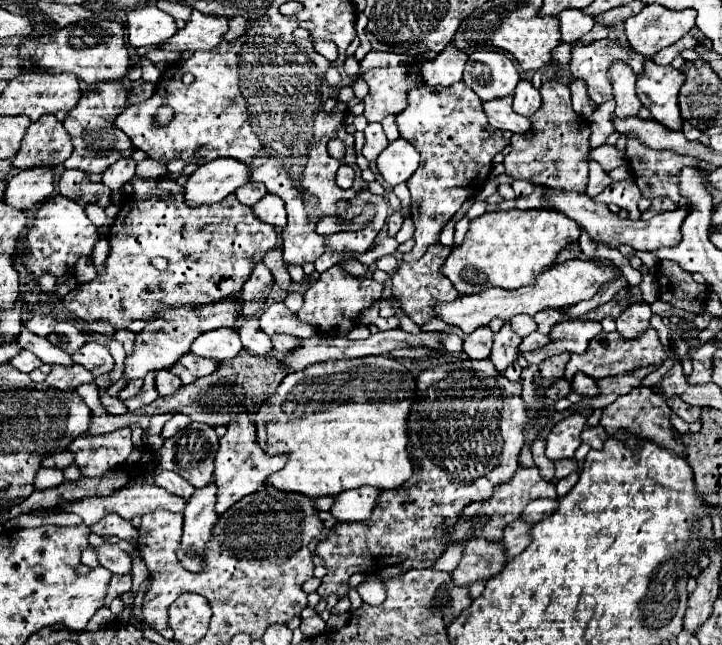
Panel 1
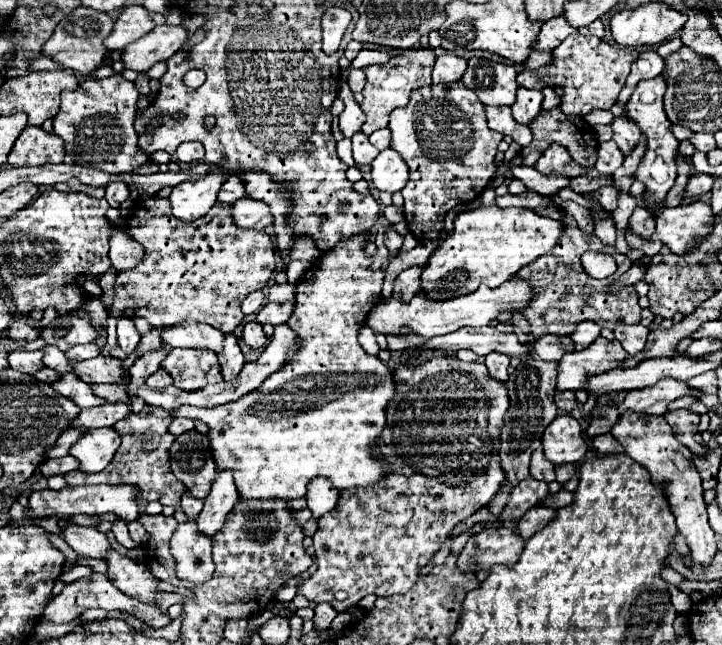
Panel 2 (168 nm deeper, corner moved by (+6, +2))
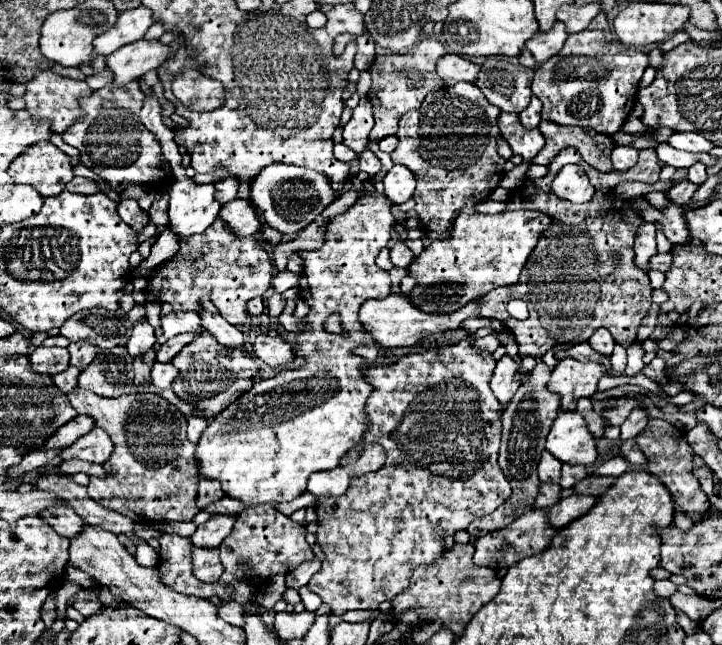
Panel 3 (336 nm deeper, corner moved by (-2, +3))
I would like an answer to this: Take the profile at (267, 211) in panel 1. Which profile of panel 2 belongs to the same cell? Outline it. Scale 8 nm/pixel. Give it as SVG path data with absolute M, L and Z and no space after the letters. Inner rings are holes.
M251 197L239 199L233 205L233 219L239 227L245 227L245 229L267 231L269 227L273 227L273 215L269 211L269 205Z

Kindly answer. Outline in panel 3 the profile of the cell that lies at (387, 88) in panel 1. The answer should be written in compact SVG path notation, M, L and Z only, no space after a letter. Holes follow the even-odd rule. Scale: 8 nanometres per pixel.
M423 38L415 46L415 56L383 54L383 56L375 58L375 62L369 68L371 78L373 78L373 84L369 90L369 100L373 104L373 118L375 118L375 126L369 132L369 140L379 142L385 136L393 136L397 132L397 122L399 122L401 114L405 114L409 110L417 110L427 94L431 94L433 90L441 90L445 86L445 82L441 82L441 78L435 72L437 60L443 54L447 54L447 52L439 40Z

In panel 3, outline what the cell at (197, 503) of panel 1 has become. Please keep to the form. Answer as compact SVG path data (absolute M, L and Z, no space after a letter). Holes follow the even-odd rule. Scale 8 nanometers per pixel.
M193 548L193 574L201 582L217 582L223 574L219 550L197 550L197 548Z

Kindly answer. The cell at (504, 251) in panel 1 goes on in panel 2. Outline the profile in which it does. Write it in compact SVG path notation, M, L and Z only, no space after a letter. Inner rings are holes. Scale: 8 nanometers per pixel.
M477 207L463 211L455 219L453 233L423 267L421 287L425 287L425 293L435 301L473 293L481 283L487 287L499 287L521 267L551 251L563 235L563 227L563 221L537 215L535 211L521 207Z

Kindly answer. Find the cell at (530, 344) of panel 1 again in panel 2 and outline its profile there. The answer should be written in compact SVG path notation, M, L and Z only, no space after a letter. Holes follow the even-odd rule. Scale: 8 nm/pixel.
M543 335L533 343L533 349L543 361L559 361L567 351L573 351L573 341L561 335Z

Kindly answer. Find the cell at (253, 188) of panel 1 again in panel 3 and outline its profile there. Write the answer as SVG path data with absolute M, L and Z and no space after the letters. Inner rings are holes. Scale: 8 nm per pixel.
M227 176L227 178L221 178L221 180L215 182L215 198L221 204L225 204L229 200L235 200L237 198L237 190L239 190L239 182L233 176Z

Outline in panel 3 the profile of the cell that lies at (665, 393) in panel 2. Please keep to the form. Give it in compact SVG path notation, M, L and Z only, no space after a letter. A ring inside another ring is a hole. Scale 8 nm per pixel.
M633 410L631 416L621 424L621 440L635 438L643 432L645 428L645 412L643 410Z

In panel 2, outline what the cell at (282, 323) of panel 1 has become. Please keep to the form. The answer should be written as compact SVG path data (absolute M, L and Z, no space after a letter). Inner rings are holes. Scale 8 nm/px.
M269 301L269 303L265 303L261 307L261 311L257 313L255 321L259 325L273 325L273 327L277 327L277 325L287 323L291 313L293 313L293 303L271 303Z

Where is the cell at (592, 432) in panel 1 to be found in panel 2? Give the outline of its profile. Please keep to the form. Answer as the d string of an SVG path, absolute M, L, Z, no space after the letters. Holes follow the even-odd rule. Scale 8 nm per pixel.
M611 433L597 435L591 441L593 441L593 447L597 453L623 453L623 447L613 439Z

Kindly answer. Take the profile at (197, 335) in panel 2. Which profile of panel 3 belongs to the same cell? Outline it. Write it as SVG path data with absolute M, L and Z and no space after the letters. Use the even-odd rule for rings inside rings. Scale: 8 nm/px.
M171 312L167 316L161 316L161 328L165 330L165 338L173 338L183 332L199 334L203 332L201 318L197 312Z

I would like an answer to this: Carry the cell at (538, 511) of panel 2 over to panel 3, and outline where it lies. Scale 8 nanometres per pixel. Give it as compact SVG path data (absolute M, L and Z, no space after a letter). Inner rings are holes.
M579 494L563 498L559 504L551 508L551 524L555 528L563 528L569 522L587 514L595 506L595 502L597 502L595 496L579 496Z

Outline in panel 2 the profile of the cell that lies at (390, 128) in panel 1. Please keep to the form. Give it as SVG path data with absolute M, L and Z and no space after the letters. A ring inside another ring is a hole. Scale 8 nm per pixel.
M385 127L385 129L381 129L381 131L371 133L371 135L369 135L369 139L373 141L373 145L377 145L377 149L379 149L379 151L383 151L383 149L385 149L385 147L389 147L389 143L391 143L391 131Z

